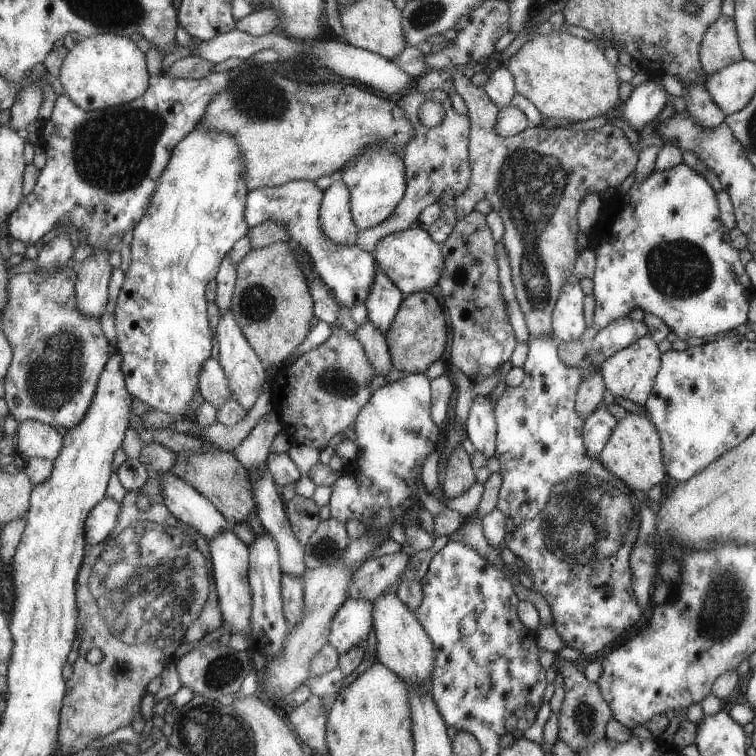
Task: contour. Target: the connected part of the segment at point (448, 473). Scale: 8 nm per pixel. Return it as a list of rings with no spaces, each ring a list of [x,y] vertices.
[[[461,445],[450,450],[445,461],[444,481],[441,486],[442,498],[451,499],[465,492],[475,482],[470,456]]]

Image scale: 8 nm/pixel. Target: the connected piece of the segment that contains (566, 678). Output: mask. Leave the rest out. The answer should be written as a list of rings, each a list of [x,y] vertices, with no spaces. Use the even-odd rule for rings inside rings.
[[[554,654],[554,658],[558,658],[557,663],[557,677],[559,683],[564,687],[564,697],[561,702],[560,709],[558,710],[558,733],[557,736],[559,740],[565,742],[569,748],[572,748],[573,752],[578,750],[593,746],[598,740],[601,740],[605,737],[605,725],[607,721],[611,718],[612,714],[607,706],[607,703],[603,700],[601,696],[599,687],[597,683],[592,683],[587,681],[581,672],[578,672],[571,661],[566,661],[561,659],[558,654]]]

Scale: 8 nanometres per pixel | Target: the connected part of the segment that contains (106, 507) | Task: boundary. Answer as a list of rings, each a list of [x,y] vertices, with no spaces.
[[[102,498],[89,512],[84,522],[84,538],[87,544],[104,543],[116,526],[122,506],[111,498]]]

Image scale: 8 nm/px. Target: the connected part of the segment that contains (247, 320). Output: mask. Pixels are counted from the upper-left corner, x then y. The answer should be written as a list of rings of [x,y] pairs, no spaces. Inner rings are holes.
[[[286,241],[251,249],[236,264],[230,311],[245,340],[265,365],[282,363],[307,336],[312,306],[307,276],[295,252],[289,252]]]

